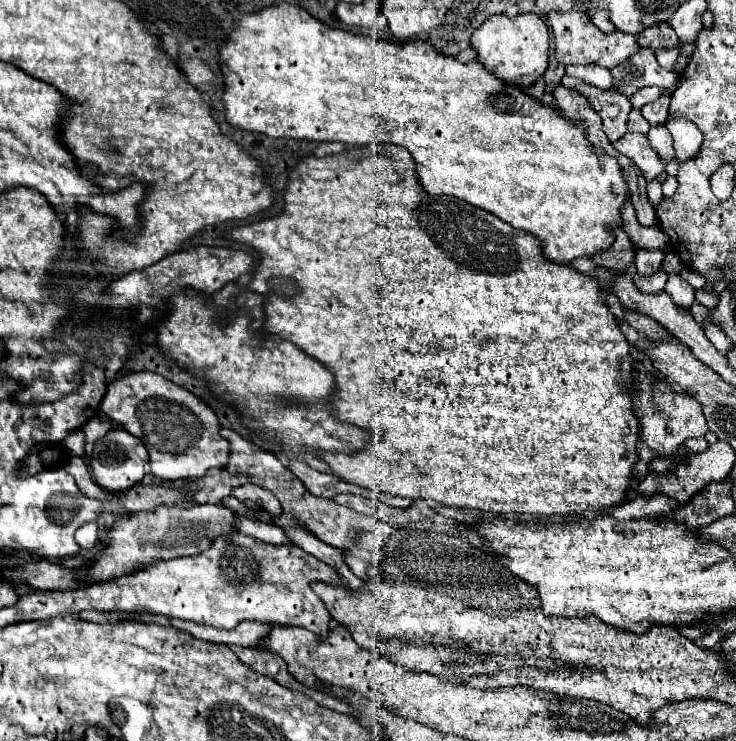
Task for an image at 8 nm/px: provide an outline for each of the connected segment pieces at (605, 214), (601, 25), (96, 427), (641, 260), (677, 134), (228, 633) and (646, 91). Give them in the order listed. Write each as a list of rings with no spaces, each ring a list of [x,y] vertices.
[[[277,4],[277,6],[267,6],[261,8],[253,14],[245,14],[235,22],[233,32],[227,36],[227,40],[219,48],[219,70],[223,74],[223,106],[225,106],[225,118],[231,126],[241,128],[241,130],[253,130],[261,132],[271,138],[299,138],[299,140],[313,140],[313,142],[343,142],[351,146],[365,146],[365,144],[377,144],[377,142],[391,142],[397,146],[403,146],[411,152],[415,160],[415,170],[421,186],[433,194],[433,196],[455,196],[461,198],[477,208],[489,210],[497,218],[505,220],[517,230],[525,230],[533,234],[537,240],[541,240],[543,254],[551,262],[557,264],[569,264],[571,260],[579,256],[593,256],[597,252],[607,250],[613,244],[613,234],[611,228],[621,226],[621,206],[625,202],[627,194],[627,182],[623,180],[621,166],[613,156],[607,154],[597,154],[593,146],[587,142],[583,128],[573,124],[569,118],[557,114],[551,106],[539,104],[519,88],[505,84],[503,80],[497,80],[491,72],[487,72],[479,62],[459,62],[451,56],[437,54],[435,48],[429,42],[423,40],[411,40],[405,44],[393,44],[387,40],[377,40],[371,36],[361,36],[361,34],[351,34],[339,28],[331,28],[323,24],[321,20],[309,16],[299,6],[293,4]]]
[[[599,10],[597,14],[593,12],[591,16],[593,16],[593,18],[591,18],[591,20],[593,20],[593,24],[595,24],[595,26],[598,27],[600,30],[603,30],[603,32],[611,33],[616,29],[614,24],[611,24],[611,22],[607,20],[607,16],[609,16],[607,12],[603,12],[603,10]]]
[[[95,416],[93,420],[89,420],[81,430],[83,430],[83,434],[85,434],[85,454],[91,458],[91,454],[93,454],[93,442],[95,440],[99,440],[99,438],[103,438],[105,436],[105,432],[109,432],[111,430],[111,418],[109,420],[103,420],[101,416]]]
[[[639,248],[637,250],[637,258],[635,258],[637,272],[643,274],[643,276],[649,276],[649,274],[661,270],[663,256],[665,256],[663,250],[645,250],[645,248]]]
[[[685,118],[672,119],[666,123],[666,127],[674,140],[673,147],[677,162],[695,158],[703,142],[703,134],[699,132],[699,128]]]
[[[171,620],[173,628],[181,628],[191,632],[195,638],[201,638],[205,642],[213,642],[213,644],[239,644],[239,646],[257,646],[257,642],[261,642],[261,638],[265,638],[265,634],[269,634],[269,628],[273,626],[265,626],[265,622],[241,622],[241,626],[235,626],[233,630],[217,630],[211,626],[197,626],[197,622],[181,622],[181,620]]]
[[[657,86],[643,88],[641,92],[637,92],[637,94],[633,94],[633,96],[631,96],[633,108],[635,108],[635,110],[641,110],[641,106],[649,104],[651,100],[657,100],[657,94],[661,94],[661,88],[657,88]]]

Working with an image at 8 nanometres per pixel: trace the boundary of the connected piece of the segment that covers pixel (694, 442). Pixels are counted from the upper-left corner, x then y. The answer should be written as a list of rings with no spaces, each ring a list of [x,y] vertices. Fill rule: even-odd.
[[[704,437],[699,438],[690,438],[687,439],[683,444],[682,447],[694,452],[700,453],[705,451],[709,446],[709,443],[706,441]]]

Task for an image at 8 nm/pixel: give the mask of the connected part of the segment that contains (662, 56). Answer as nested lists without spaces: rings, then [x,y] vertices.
[[[659,48],[659,50],[655,52],[655,58],[657,58],[659,66],[661,66],[661,68],[667,68],[667,70],[673,68],[677,56],[679,56],[679,48]]]

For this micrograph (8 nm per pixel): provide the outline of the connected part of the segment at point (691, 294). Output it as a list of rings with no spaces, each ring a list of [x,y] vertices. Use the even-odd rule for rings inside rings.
[[[679,272],[669,274],[665,290],[671,294],[673,302],[679,304],[679,306],[683,306],[683,308],[689,308],[695,302],[695,288],[691,288],[689,282],[685,278],[681,278]]]

